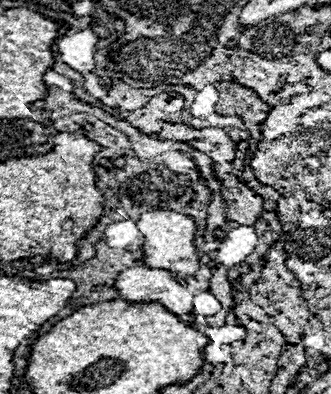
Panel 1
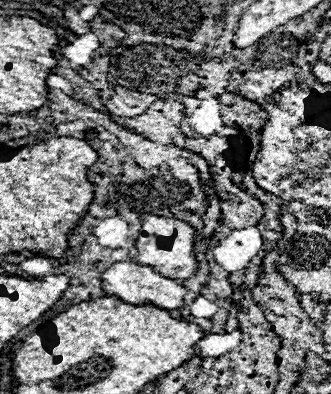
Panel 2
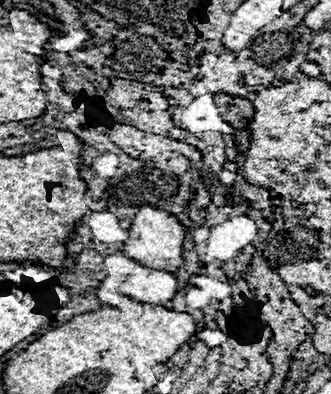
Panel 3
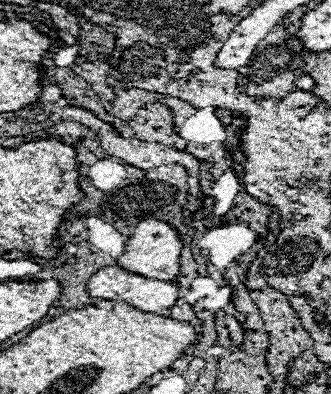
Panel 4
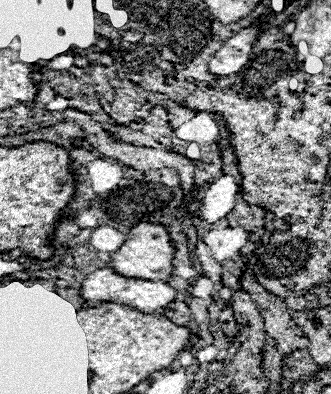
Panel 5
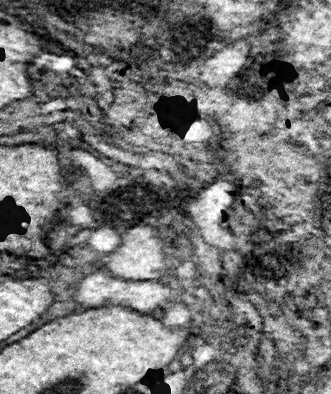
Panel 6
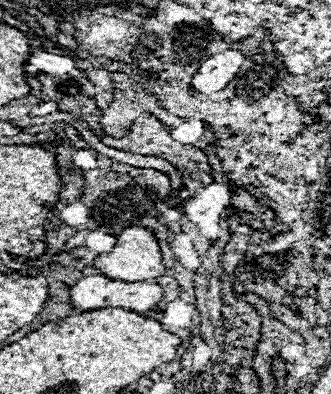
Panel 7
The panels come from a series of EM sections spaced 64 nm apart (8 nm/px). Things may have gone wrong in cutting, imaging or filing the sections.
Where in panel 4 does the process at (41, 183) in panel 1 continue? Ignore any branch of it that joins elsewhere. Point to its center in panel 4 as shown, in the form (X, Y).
(12, 199)

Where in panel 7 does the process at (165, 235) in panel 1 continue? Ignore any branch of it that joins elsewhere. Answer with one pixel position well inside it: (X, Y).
(137, 257)

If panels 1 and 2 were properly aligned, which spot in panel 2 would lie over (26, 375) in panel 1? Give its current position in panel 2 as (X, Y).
(21, 369)

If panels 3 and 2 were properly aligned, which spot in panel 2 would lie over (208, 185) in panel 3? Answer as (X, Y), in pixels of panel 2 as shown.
(211, 194)

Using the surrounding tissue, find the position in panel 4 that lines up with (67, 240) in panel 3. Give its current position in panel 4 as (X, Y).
(64, 231)

